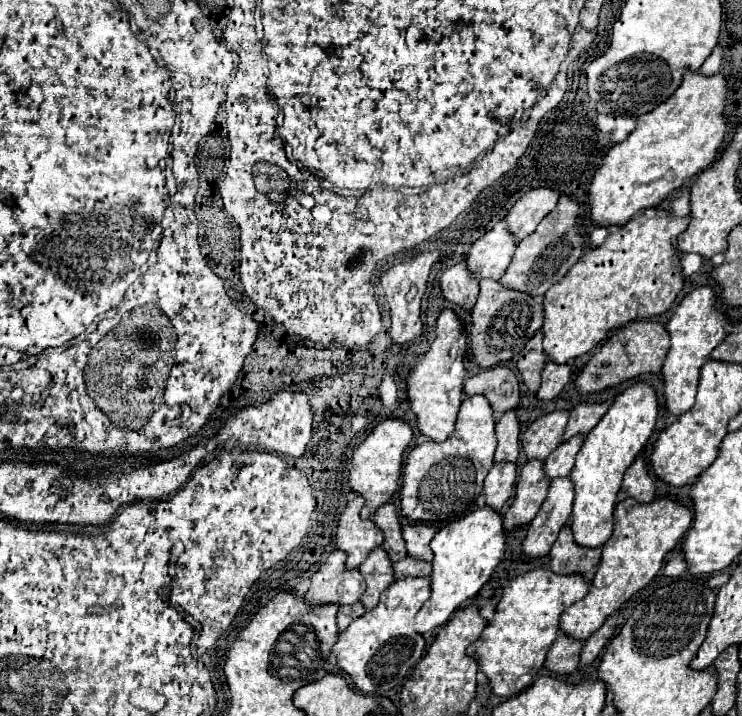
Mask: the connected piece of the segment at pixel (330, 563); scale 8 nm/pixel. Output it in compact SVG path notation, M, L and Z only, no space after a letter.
M336 549L312 575L312 585L304 595L308 603L356 603L364 593L364 577L358 569L346 567L346 553Z

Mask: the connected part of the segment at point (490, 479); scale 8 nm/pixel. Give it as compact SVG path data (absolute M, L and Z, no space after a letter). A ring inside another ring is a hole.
M512 461L494 463L484 481L486 503L496 511L500 511L502 505L510 499L514 485L516 485L516 465Z

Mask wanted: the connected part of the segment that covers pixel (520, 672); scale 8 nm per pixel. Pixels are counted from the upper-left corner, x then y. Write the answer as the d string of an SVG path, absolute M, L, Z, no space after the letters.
M548 567L518 575L502 595L496 607L496 615L488 629L476 643L468 647L472 657L478 657L480 669L486 673L492 691L500 697L514 697L522 693L534 677L540 673L546 661L546 653L560 633L560 615L566 607L580 601L590 589L590 581L584 575L556 575Z

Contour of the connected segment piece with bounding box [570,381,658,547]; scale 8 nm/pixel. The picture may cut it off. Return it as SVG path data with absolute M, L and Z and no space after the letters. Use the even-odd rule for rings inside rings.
M638 381L616 397L608 413L586 435L582 451L576 455L576 465L570 473L570 479L574 481L576 487L570 523L578 545L600 547L610 539L614 527L614 507L618 491L622 487L622 477L636 459L636 455L646 445L648 437L652 435L656 419L658 419L656 389L646 381Z

